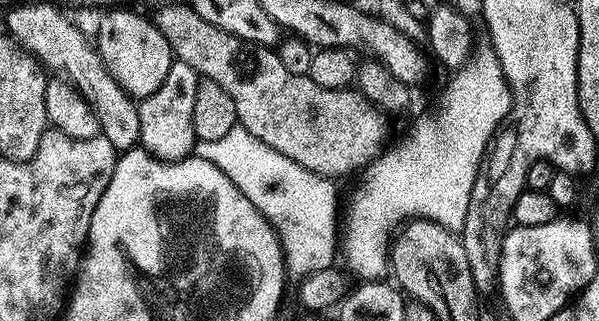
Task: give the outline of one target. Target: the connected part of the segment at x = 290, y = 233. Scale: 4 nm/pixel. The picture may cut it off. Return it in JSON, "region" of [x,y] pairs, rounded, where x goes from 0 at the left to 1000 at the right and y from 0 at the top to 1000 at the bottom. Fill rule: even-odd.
{"region":[[[399,393],[371,430],[357,430],[357,442],[329,436],[324,474],[339,498],[357,505],[447,682],[467,745],[482,863],[509,866],[556,832],[554,807],[564,798],[564,648],[561,660],[561,586],[549,551],[497,517],[497,505],[444,455],[444,442]]]}

